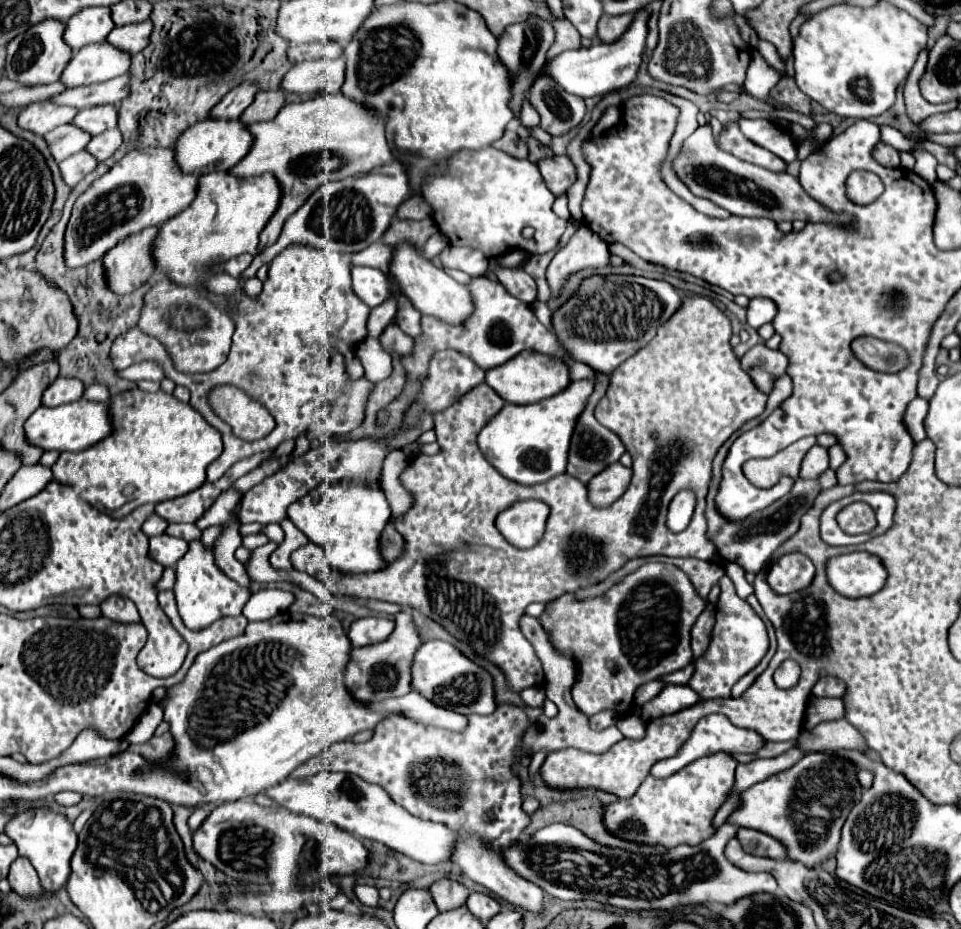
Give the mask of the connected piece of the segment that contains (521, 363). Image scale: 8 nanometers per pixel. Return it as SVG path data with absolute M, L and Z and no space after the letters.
M525 350L517 354L515 358L507 360L501 366L495 366L487 372L485 382L505 400L511 404L533 404L543 398L549 398L553 394L559 394L569 386L569 370L559 358L545 356L535 350Z

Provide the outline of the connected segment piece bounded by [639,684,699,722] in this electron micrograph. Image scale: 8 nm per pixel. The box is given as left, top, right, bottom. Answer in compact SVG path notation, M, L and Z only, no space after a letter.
M667 684L653 700L639 706L639 710L641 710L641 718L645 722L649 722L653 718L675 714L683 708L689 708L689 706L697 704L697 702L699 702L699 696L689 686Z

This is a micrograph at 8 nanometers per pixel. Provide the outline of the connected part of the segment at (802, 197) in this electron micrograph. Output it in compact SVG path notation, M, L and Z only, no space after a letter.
M699 126L683 144L683 150L679 158L673 164L677 176L687 184L687 188L701 198L707 198L715 202L717 206L729 210L737 216L759 216L759 218L771 218L775 222L783 220L805 220L805 222L835 222L835 224L847 224L847 214L833 214L827 208L823 208L819 202L815 202L799 184L797 176L791 176L787 172L771 172L759 166L753 166L749 162L743 162L723 150L717 148L711 126Z

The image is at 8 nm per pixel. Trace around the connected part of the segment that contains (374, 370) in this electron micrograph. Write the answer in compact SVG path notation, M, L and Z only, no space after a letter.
M365 338L365 342L357 346L355 356L361 358L361 364L365 368L365 378L371 382L381 382L393 372L391 356L381 348L379 340L375 338Z

